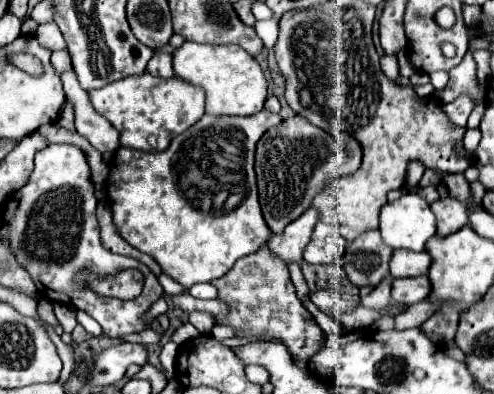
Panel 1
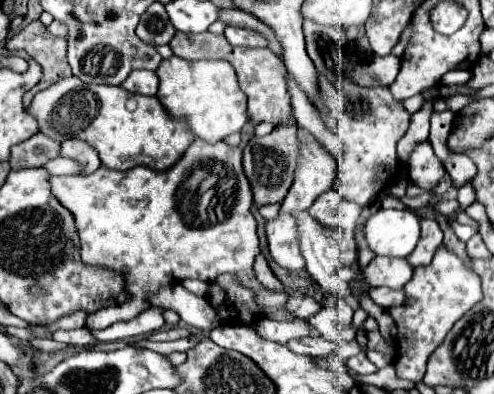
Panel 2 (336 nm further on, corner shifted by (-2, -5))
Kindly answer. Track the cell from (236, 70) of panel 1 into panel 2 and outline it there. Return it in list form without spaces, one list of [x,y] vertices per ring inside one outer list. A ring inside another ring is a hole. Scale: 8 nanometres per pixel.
[[[182,57],[164,59],[156,71],[160,77],[158,97],[166,111],[176,117],[186,117],[196,137],[216,143],[232,133],[238,133],[248,121],[246,95],[238,85],[236,71],[226,61],[186,61]]]

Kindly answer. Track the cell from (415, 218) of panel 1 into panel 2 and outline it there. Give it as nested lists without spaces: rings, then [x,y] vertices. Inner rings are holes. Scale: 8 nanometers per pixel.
[[[378,209],[364,227],[376,255],[408,257],[420,239],[420,217],[410,209]]]

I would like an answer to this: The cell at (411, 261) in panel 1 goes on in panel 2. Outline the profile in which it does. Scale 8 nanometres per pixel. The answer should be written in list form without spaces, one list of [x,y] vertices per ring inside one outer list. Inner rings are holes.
[[[374,257],[364,269],[370,287],[402,289],[412,279],[412,265],[402,257]]]

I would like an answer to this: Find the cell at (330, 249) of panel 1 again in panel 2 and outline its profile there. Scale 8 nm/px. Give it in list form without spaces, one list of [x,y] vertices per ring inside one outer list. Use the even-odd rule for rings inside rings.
[[[280,213],[278,219],[268,221],[266,235],[268,235],[270,255],[280,267],[288,271],[298,271],[306,267],[306,261],[300,253],[300,243],[298,243],[298,223],[292,215]]]

